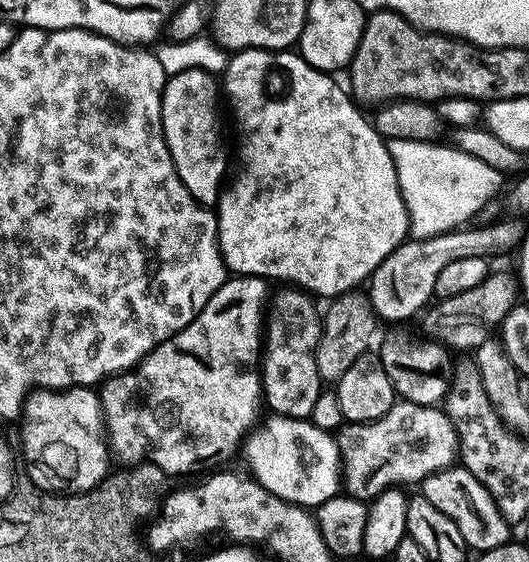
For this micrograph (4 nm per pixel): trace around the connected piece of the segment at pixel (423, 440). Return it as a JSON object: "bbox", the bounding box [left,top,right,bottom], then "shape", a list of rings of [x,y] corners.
{"bbox":[336,401,460,501],"shape":[[[405,401],[395,402],[384,417],[371,423],[346,423],[336,438],[342,455],[345,494],[363,501],[376,498],[389,487],[406,485],[402,483],[421,484],[432,473],[455,466],[460,455],[458,430],[445,410]]]}

